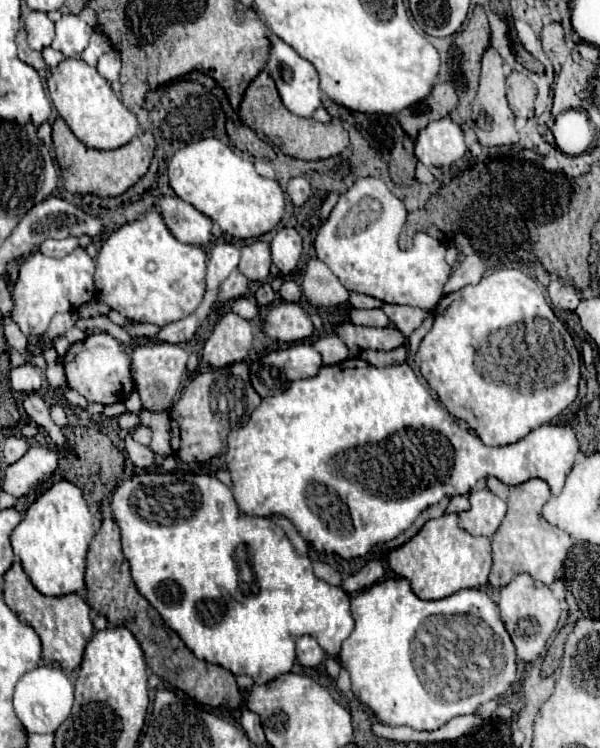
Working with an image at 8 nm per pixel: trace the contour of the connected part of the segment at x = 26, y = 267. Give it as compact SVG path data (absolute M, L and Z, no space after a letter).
M77 248L69 256L59 258L59 260L43 256L41 252L33 252L33 256L29 256L21 264L15 288L11 292L13 322L21 328L21 332L25 336L29 336L29 338L41 336L47 330L47 326L55 314L75 310L81 304L85 304L87 300L95 298L93 276L95 276L95 260L89 258L83 248Z

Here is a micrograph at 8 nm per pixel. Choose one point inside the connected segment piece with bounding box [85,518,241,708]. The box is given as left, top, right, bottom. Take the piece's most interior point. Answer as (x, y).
(110, 591)

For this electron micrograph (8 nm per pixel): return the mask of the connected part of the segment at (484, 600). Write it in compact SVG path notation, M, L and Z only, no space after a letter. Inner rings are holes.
M385 578L375 582L371 588L351 596L355 630L343 642L339 654L341 666L349 672L351 678L351 690L363 704L367 704L373 710L377 720L387 726L411 726L413 730L437 730L443 724L447 724L451 718L463 714L475 714L475 710L481 704L507 692L517 678L515 646L501 618L497 620L497 610L499 610L497 604L483 590L459 590L453 596L441 600L421 600L413 594L405 578ZM427 616L447 616L447 618L453 616L453 626L463 628L461 640L455 642L453 638L453 648L443 648L445 636L449 636L449 620L443 618L437 620Z

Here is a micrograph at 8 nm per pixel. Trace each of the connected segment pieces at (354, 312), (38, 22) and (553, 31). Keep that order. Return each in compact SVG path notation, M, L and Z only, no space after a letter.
M349 308L347 310L347 322L359 324L359 326L387 326L389 318L383 314L383 310L357 310L357 308Z
M31 12L25 20L25 30L27 30L27 42L33 50L43 50L51 46L55 36L53 22L47 18L45 12Z
M551 22L547 26L543 26L541 30L541 40L543 40L543 50L549 56L549 60L557 60L553 62L555 72L559 72L561 68L561 60L565 54L565 36L563 36L563 28L559 22Z

